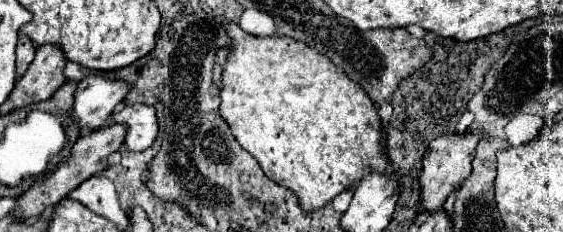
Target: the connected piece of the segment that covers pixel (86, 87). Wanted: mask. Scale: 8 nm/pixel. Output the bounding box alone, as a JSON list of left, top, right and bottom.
[73,75,129,131]

